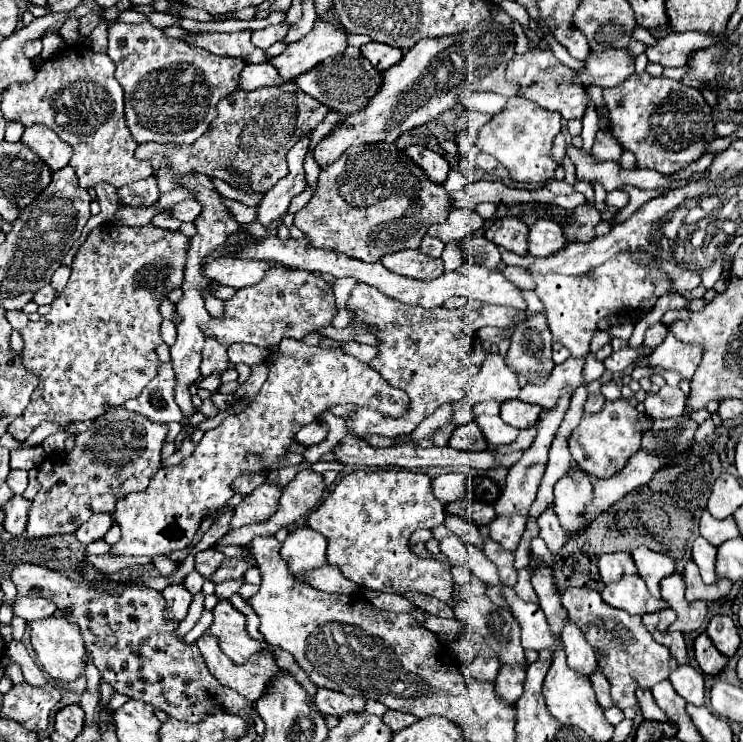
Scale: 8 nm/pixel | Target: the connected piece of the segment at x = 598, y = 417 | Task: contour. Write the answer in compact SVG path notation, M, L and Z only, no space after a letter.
M625 399L605 401L603 411L581 417L581 423L577 425L577 429L573 431L573 435L569 439L571 455L585 473L607 479L607 477L615 475L619 469L623 469L623 465L629 461L629 457L635 451L639 451L641 433L643 433L643 429L647 429L649 419L651 417L647 417L647 415L639 415L639 411L633 405L629 405Z

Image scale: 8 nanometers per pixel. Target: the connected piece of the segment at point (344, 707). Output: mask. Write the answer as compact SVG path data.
M319 689L315 695L315 703L323 715L343 717L343 713L361 713L365 709L367 699L357 697L357 701L353 701L343 693L337 693L331 689Z

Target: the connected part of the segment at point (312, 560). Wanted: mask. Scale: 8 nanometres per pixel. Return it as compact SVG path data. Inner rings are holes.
M299 527L287 535L281 545L281 557L293 575L317 569L327 563L327 539L311 527Z

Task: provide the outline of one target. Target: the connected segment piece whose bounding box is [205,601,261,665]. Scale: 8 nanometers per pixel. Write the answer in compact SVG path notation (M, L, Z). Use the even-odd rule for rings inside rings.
M219 601L213 607L213 623L205 633L217 637L223 653L237 665L261 651L261 643L247 635L245 615L239 613L229 601Z

